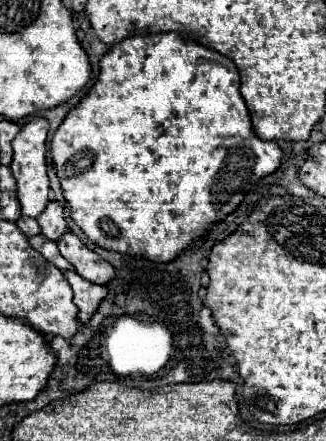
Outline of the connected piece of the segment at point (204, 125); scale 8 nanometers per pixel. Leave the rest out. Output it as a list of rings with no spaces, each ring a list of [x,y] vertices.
[[[178,32],[170,34],[144,34],[144,36],[130,36],[110,48],[102,60],[100,60],[100,74],[94,86],[88,90],[88,94],[80,100],[78,106],[74,106],[64,122],[58,126],[52,142],[50,142],[50,154],[52,162],[56,166],[56,174],[60,178],[60,186],[64,192],[64,198],[70,206],[70,216],[72,220],[80,226],[80,230],[88,236],[90,242],[98,244],[100,248],[106,250],[116,250],[128,256],[138,256],[138,258],[148,258],[154,262],[172,262],[178,258],[186,248],[192,244],[202,244],[200,238],[204,238],[210,228],[232,214],[238,204],[244,198],[246,186],[260,182],[264,176],[274,174],[280,164],[282,164],[282,150],[278,148],[276,142],[266,142],[260,140],[252,132],[250,124],[250,112],[244,104],[244,98],[240,96],[240,76],[232,60],[226,56],[218,54],[216,50],[204,48],[186,36]]]

